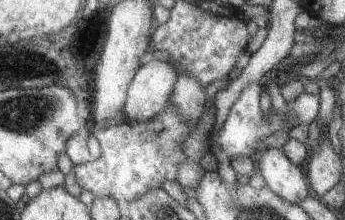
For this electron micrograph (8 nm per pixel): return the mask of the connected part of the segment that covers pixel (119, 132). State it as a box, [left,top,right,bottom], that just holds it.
[73,101,193,203]

